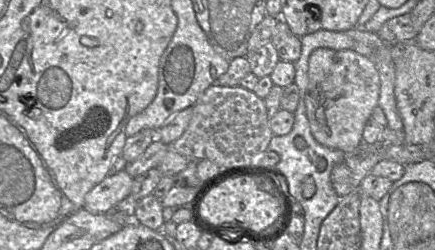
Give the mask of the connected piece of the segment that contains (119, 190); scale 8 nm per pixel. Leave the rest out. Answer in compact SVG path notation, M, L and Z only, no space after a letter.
M125 170L108 175L86 194L84 209L94 214L105 214L131 195L133 180Z

